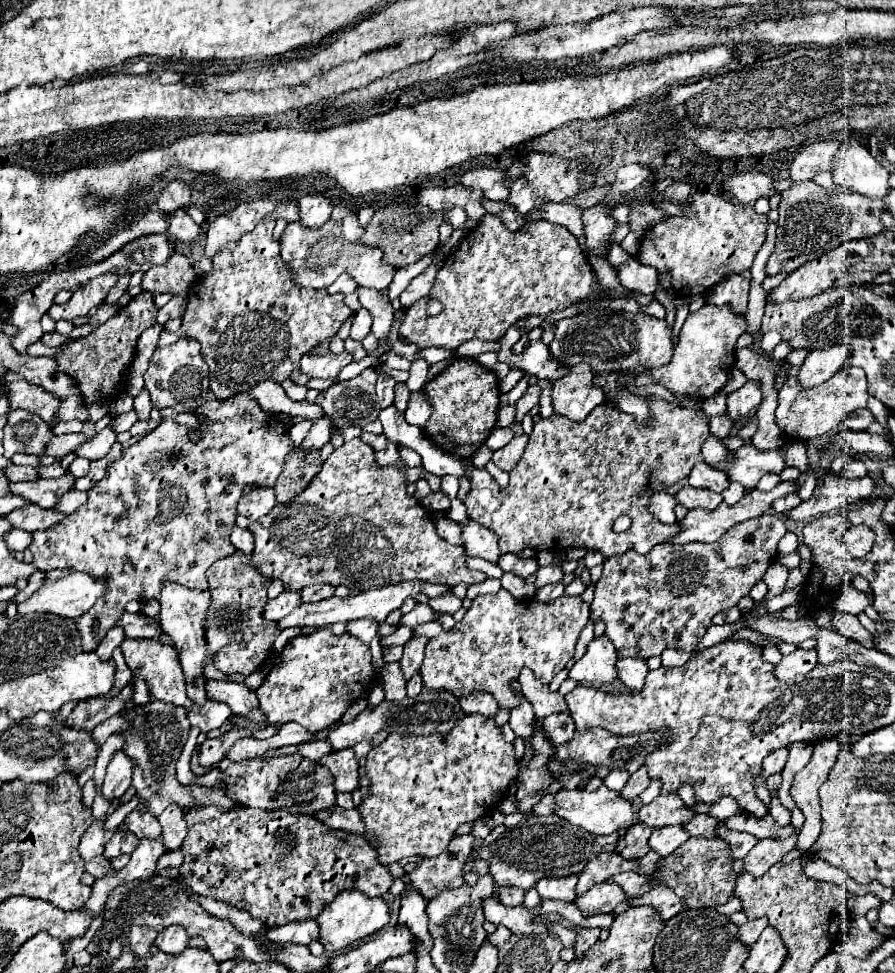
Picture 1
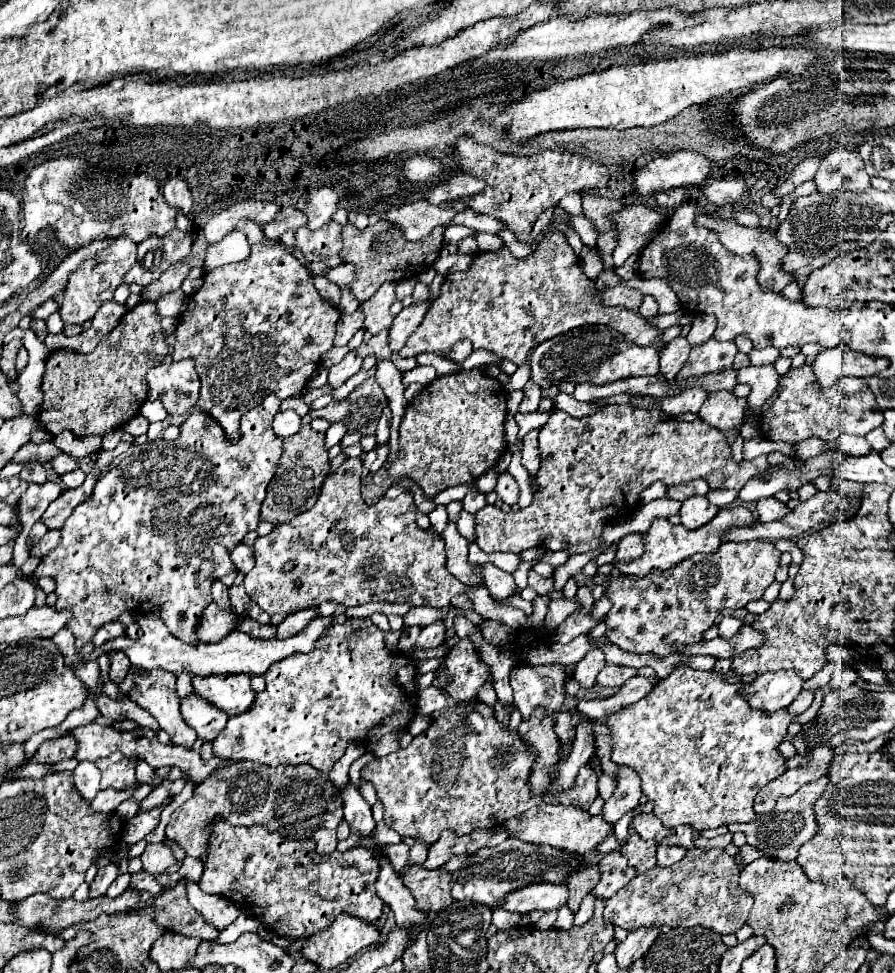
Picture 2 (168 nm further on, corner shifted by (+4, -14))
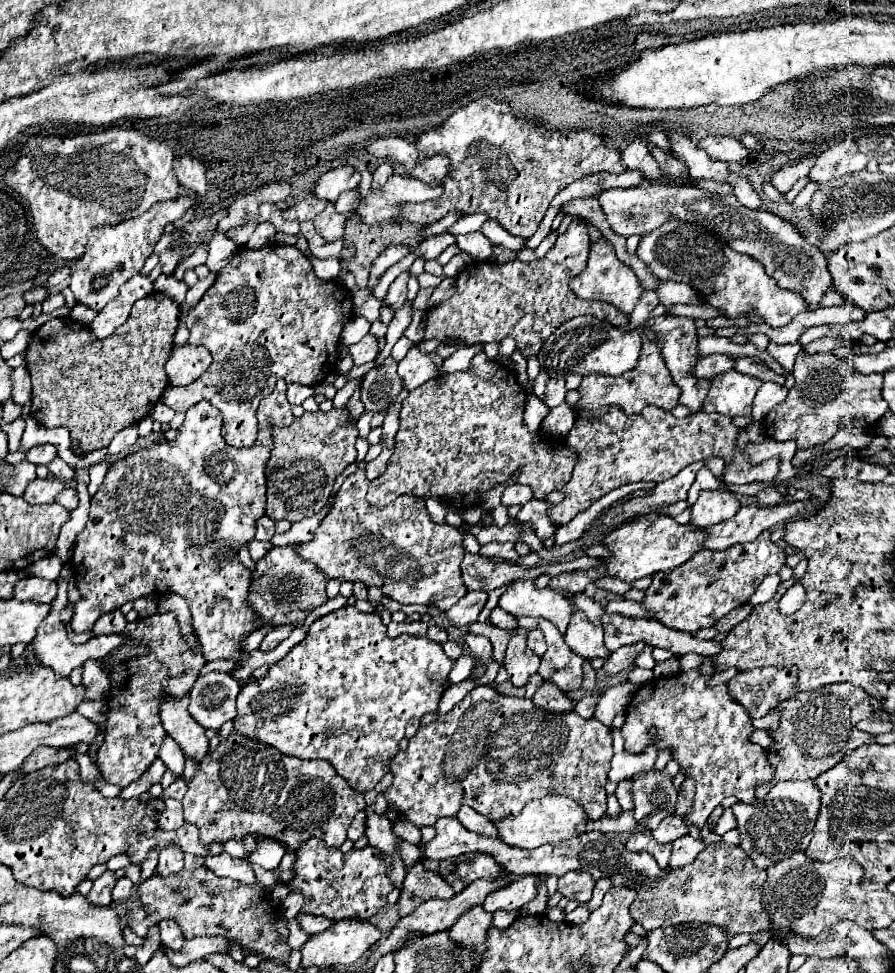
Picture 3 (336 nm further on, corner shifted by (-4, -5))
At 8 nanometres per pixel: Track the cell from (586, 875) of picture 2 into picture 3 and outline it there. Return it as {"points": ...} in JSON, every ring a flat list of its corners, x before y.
{"points":[[570,871,562,875,558,881,558,891,566,899,576,899,578,903,588,903,592,897,592,889,594,889,594,879,590,873]]}

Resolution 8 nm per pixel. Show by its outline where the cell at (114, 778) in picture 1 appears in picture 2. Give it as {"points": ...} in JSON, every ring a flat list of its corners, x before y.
{"points":[[110,754,96,762,96,766,102,772,100,788,114,788,114,790,126,790,136,784,134,776,134,758,126,758,122,754]]}

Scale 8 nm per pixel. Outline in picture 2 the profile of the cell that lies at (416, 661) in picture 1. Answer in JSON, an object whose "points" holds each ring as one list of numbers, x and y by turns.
{"points":[[436,622,436,624,430,624,426,628,422,628,418,640,416,640,416,646,414,648,420,648,420,650,434,650,438,648,442,642,444,642,444,622]]}

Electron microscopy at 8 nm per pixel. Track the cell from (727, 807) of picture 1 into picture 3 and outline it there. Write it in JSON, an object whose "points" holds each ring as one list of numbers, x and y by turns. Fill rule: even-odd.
{"points":[[786,781,776,783,764,799,754,803,736,803,732,813,740,833,740,849,760,869,766,869,796,851,804,851,812,839,812,829,820,811,820,793,812,781],[798,803,798,805,792,805]]}

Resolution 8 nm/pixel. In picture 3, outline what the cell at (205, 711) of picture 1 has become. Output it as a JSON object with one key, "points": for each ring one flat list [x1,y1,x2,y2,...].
{"points":[[208,673,196,679,190,691,190,715,204,729,220,729,236,715,240,685,228,673]]}

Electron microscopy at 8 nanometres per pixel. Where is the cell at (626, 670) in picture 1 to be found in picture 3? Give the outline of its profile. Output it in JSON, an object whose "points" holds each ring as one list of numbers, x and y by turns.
{"points":[[634,643,634,645,624,645,620,649,616,649,614,653,610,653,610,657,604,663,604,673,606,675,616,675,628,667,634,665,634,659,640,655,640,651,644,649,646,643]]}

